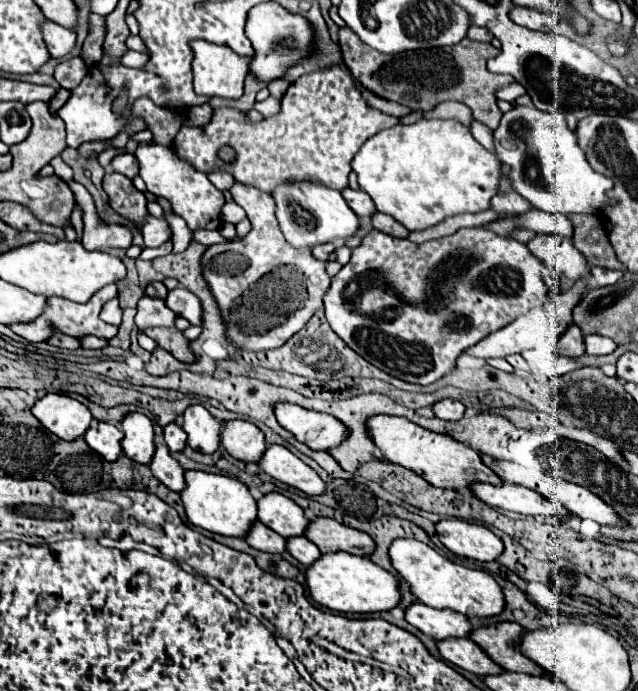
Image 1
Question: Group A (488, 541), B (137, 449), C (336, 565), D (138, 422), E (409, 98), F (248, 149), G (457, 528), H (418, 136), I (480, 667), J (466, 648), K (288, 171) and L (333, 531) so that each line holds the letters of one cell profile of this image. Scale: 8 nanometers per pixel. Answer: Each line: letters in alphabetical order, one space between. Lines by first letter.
A G
B D
C
E
F K
H
I J
L

